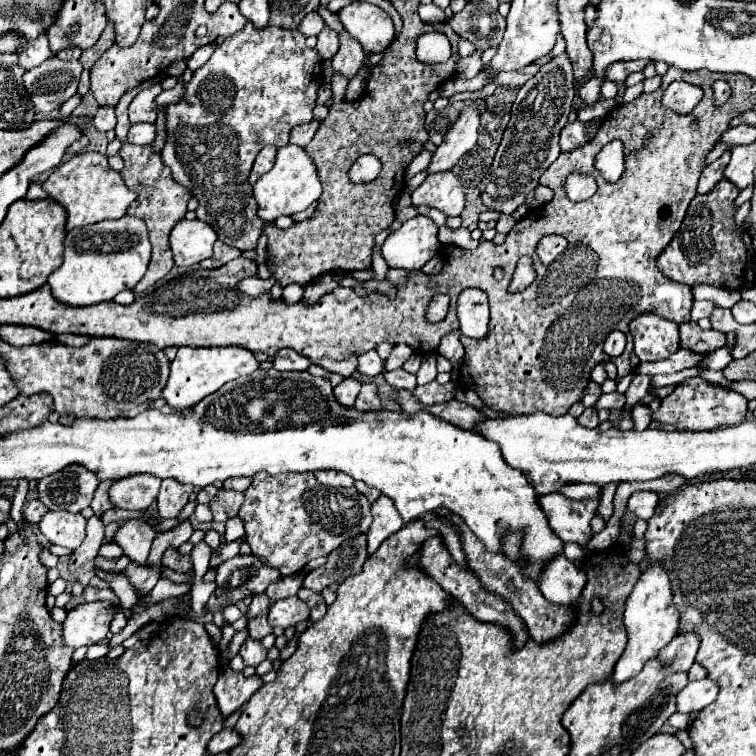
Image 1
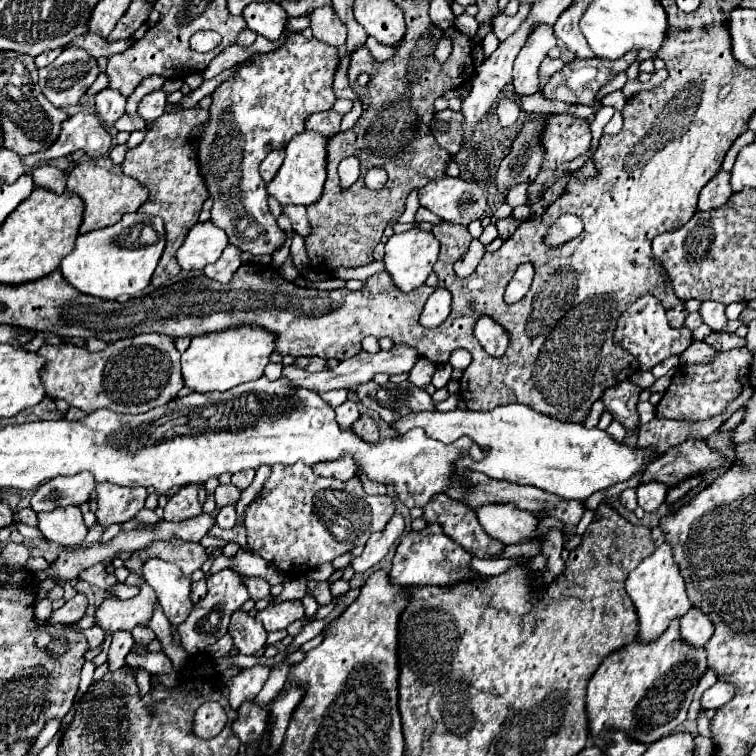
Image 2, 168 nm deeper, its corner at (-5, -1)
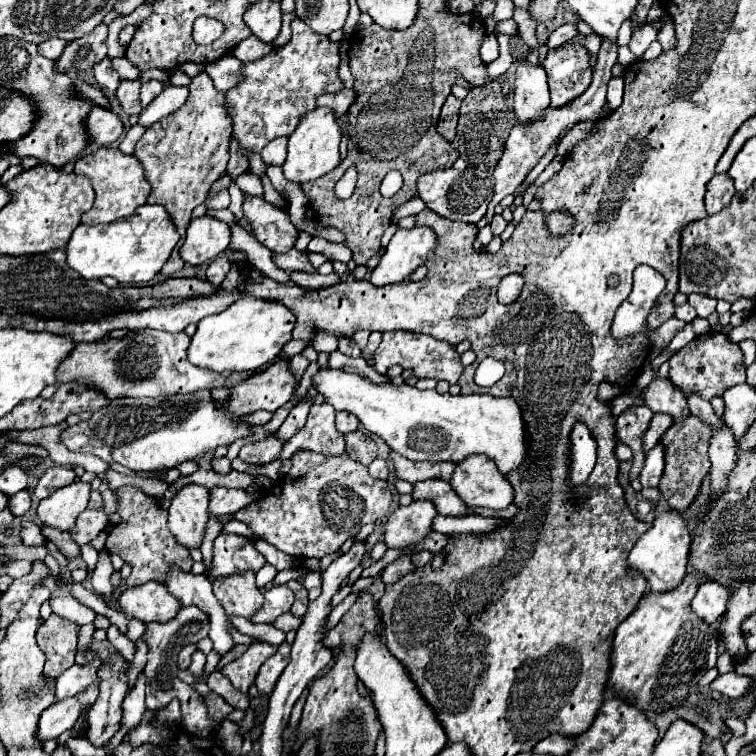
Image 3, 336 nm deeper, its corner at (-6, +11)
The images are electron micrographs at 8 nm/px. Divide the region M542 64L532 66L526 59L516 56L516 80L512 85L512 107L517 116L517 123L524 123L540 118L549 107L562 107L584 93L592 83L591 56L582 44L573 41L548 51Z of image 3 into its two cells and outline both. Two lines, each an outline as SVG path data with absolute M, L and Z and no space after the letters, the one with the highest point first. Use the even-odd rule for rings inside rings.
M573 41L556 48L556 50L550 50L547 54L548 56L542 62L541 67L544 67L547 75L551 107L562 107L584 93L592 83L591 56L584 45Z
M516 56L516 80L512 85L512 107L517 123L540 118L551 107L547 75L541 64L532 66L526 59Z

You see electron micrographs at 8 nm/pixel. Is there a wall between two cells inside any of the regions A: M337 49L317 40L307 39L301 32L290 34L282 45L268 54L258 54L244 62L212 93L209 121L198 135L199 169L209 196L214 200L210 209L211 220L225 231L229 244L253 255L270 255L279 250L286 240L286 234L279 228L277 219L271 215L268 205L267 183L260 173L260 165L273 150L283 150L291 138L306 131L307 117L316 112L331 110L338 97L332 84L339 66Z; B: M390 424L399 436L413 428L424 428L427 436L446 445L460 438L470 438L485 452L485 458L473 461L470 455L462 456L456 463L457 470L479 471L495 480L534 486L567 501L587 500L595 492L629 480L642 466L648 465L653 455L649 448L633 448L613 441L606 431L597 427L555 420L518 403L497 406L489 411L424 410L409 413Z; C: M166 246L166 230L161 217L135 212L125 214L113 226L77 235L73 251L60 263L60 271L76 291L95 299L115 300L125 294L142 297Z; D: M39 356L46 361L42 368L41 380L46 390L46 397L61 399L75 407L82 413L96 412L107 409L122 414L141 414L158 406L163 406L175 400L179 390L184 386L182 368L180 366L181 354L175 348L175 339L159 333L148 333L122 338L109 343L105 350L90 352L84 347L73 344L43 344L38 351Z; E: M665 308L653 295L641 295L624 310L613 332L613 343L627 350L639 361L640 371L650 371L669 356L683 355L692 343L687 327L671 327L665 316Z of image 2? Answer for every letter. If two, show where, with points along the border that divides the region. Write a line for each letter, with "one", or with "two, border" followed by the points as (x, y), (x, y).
A: one
B: one
C: one
D: one
E: one

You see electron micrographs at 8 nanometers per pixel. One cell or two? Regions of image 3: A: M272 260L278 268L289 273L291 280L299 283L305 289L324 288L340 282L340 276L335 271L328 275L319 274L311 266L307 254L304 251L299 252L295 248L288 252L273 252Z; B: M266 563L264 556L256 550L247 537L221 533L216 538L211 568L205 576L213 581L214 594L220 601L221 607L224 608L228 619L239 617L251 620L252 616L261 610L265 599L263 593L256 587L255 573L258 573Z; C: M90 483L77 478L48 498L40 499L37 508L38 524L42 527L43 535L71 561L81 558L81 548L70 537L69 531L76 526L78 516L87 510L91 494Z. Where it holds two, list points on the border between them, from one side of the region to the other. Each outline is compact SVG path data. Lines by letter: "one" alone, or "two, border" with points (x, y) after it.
A: two, border (316, 271), (310, 272), (294, 269), (288, 272)
B: two, border (254, 573), (245, 571), (239, 575), (225, 575), (213, 581)
C: two, border (41, 526), (46, 525), (68, 531)

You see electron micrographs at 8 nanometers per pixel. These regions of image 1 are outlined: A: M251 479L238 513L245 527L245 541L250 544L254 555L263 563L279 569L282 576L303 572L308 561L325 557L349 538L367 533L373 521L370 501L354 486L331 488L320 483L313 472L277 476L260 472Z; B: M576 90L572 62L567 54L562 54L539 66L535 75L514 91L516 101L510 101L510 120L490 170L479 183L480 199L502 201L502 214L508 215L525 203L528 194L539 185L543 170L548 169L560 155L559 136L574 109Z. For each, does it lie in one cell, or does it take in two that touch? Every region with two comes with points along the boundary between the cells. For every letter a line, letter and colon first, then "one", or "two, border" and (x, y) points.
A: one
B: one

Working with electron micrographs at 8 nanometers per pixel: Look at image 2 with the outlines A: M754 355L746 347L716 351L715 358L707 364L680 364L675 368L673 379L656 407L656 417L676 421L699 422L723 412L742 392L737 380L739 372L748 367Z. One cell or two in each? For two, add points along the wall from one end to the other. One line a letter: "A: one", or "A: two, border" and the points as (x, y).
A: one

